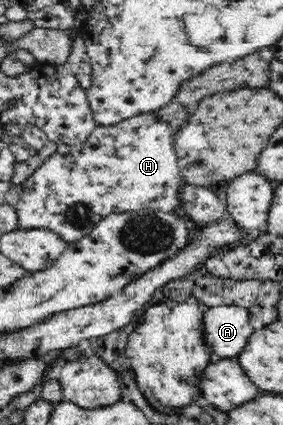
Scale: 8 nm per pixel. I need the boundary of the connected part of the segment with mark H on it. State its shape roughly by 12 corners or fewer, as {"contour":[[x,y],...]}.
{"contour":[[154,113],[96,127],[21,185],[19,228],[67,243],[109,214],[176,213]]}

